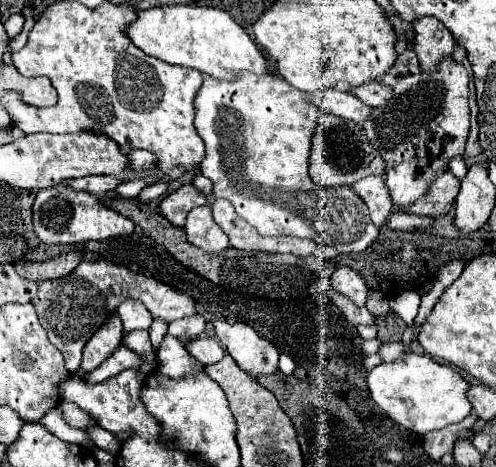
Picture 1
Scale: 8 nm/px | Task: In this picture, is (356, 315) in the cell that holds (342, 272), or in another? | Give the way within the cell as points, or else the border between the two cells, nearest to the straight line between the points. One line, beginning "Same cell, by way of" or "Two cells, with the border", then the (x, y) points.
Two cells, with the border (332, 291), (339, 292), (341, 295), (348, 297), (348, 300), (353, 301), (359, 307), (366, 307)

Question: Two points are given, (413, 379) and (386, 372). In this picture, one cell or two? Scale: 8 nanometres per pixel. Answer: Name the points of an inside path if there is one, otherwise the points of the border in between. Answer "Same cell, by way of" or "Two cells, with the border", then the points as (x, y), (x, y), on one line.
Same cell, by way of (399, 374)

